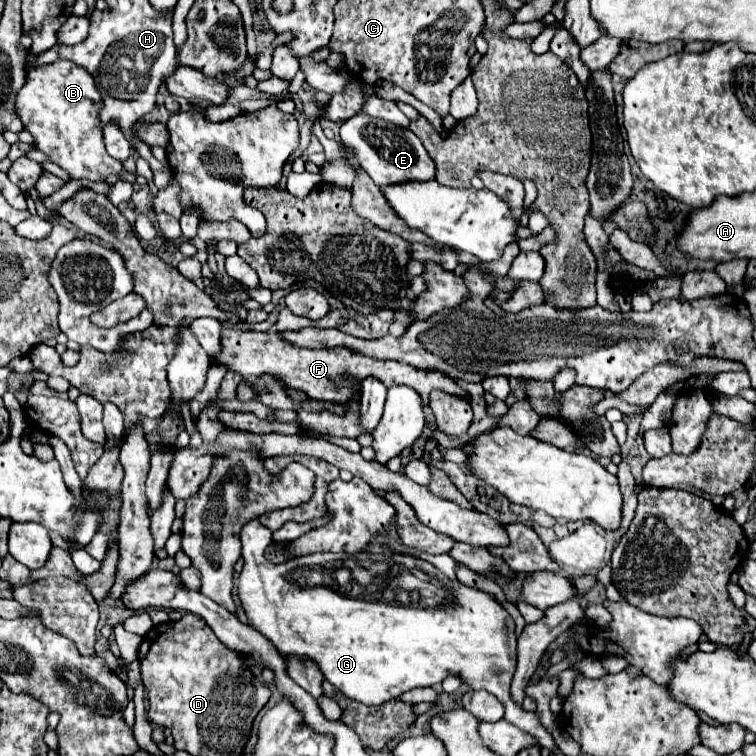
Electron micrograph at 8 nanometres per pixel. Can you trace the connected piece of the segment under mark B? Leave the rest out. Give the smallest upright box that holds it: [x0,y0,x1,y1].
[16,61,136,183]

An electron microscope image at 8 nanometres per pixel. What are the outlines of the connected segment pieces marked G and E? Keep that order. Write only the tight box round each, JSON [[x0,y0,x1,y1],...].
[[238,519,556,747],[340,113,436,187]]

